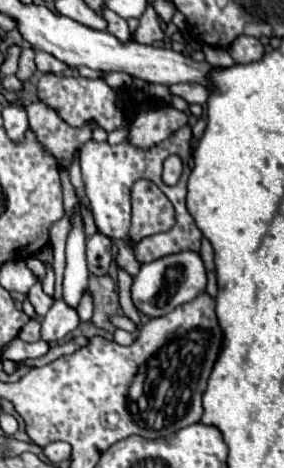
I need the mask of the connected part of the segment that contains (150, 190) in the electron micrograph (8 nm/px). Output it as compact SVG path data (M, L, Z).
M140 179L132 187L132 239L162 233L174 225L174 207L170 199L148 179Z

